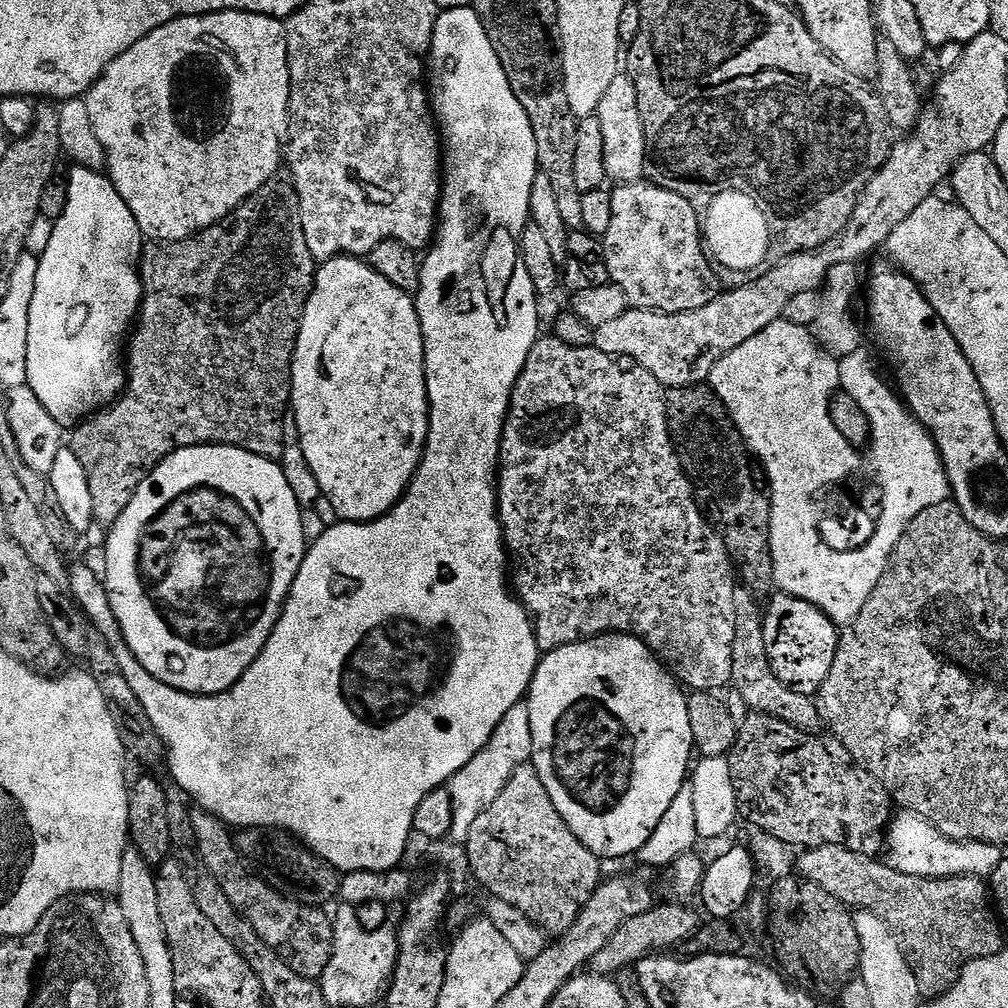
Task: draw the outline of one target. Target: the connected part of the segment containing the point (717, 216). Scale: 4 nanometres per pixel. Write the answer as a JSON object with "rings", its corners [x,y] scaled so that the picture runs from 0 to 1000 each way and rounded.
{"rings":[[[734,189],[714,190],[701,203],[696,228],[698,240],[705,255],[713,262],[728,270],[753,267],[762,255],[765,246],[765,230],[759,213],[748,200]]]}

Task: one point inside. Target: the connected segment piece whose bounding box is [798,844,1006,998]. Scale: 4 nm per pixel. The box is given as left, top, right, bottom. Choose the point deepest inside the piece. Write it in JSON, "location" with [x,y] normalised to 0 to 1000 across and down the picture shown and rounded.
{"location":[936,917]}

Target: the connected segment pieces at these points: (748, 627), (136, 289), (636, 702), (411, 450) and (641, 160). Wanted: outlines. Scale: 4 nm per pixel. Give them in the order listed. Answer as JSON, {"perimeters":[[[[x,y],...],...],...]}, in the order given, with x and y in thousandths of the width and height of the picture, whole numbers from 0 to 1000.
{"perimeters":[[[[737,581],[728,585],[728,637],[726,638],[726,678],[725,682],[736,688],[743,704],[755,706],[784,716],[784,720],[798,726],[810,726],[814,721],[813,699],[806,690],[797,690],[777,679],[764,661],[758,636],[758,608],[753,594]]],[[[78,165],[70,168],[72,171],[65,175],[67,180],[67,195],[65,196],[65,208],[60,213],[58,219],[58,240],[53,240],[46,245],[44,251],[38,254],[38,276],[34,280],[34,300],[30,300],[30,335],[26,343],[26,367],[28,368],[28,385],[38,391],[38,399],[50,407],[50,415],[60,421],[61,426],[67,427],[79,420],[80,417],[88,414],[93,409],[112,400],[125,384],[125,369],[115,357],[115,348],[120,348],[121,338],[128,332],[133,318],[139,309],[139,298],[143,294],[139,280],[139,252],[143,248],[144,235],[139,233],[139,225],[129,212],[129,204],[121,200],[121,192],[111,184],[110,178],[103,171],[94,171],[88,167]]],[[[601,627],[597,631],[587,632],[586,635],[560,639],[557,643],[551,643],[549,647],[543,648],[532,660],[528,682],[525,683],[522,691],[526,704],[526,728],[530,728],[530,744],[526,757],[534,764],[534,772],[538,772],[538,780],[542,780],[542,788],[546,788],[550,800],[554,800],[554,808],[558,808],[562,819],[569,823],[573,835],[577,835],[577,839],[585,842],[590,849],[600,854],[615,853],[618,849],[630,850],[653,819],[653,815],[657,815],[661,804],[665,804],[665,796],[673,792],[673,784],[681,780],[685,770],[685,759],[688,757],[687,748],[688,750],[682,696],[680,684],[660,663],[659,658],[632,631],[622,631],[616,627]]],[[[333,254],[330,258],[320,259],[313,267],[313,278],[310,281],[310,290],[307,292],[306,299],[302,305],[302,314],[298,320],[298,330],[294,336],[294,350],[290,353],[290,399],[288,409],[289,412],[294,414],[300,450],[304,450],[304,458],[308,458],[308,466],[312,466],[312,474],[315,474],[317,491],[323,497],[324,503],[330,504],[338,517],[364,518],[373,516],[375,513],[381,512],[394,500],[397,493],[401,491],[402,485],[405,484],[406,478],[409,477],[409,471],[415,466],[417,455],[421,453],[421,443],[425,438],[425,388],[423,387],[423,371],[421,370],[421,332],[419,331],[419,323],[415,315],[412,297],[406,291],[395,288],[395,284],[391,284],[391,280],[383,280],[383,276],[379,276],[379,272],[372,270],[369,263],[360,257],[351,254]]],[[[616,73],[609,77],[609,81],[605,81],[590,115],[593,121],[597,121],[597,149],[601,153],[601,173],[604,180],[616,184],[640,178],[639,165],[643,161],[641,129],[637,113],[633,109],[633,91],[629,89],[626,75]]]]}

